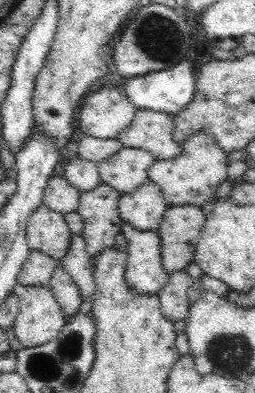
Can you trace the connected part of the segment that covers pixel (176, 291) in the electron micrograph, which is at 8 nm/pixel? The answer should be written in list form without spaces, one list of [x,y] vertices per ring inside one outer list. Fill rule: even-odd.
[[[186,269],[169,274],[166,287],[156,293],[164,316],[174,321],[185,320],[188,317],[190,305],[186,292],[191,286],[195,286],[194,279]]]

